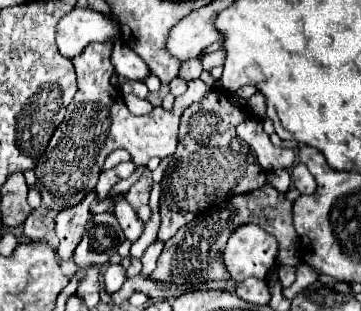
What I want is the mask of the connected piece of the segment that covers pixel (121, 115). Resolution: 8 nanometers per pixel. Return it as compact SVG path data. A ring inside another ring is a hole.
M92 42L78 58L72 58L78 74L78 92L68 106L66 118L56 128L42 158L34 168L38 178L36 188L42 194L42 204L52 212L60 212L82 202L82 198L86 198L86 194L94 190L104 160L116 148L128 150L134 158L134 164L148 164L148 160L154 156L164 158L174 154L178 142L180 114L192 102L200 102L202 96L208 92L208 86L200 78L196 78L188 82L188 90L174 102L172 112L156 108L148 116L134 116L124 104L118 88L110 84L110 76L114 74L114 68L110 64L110 52L110 42Z

